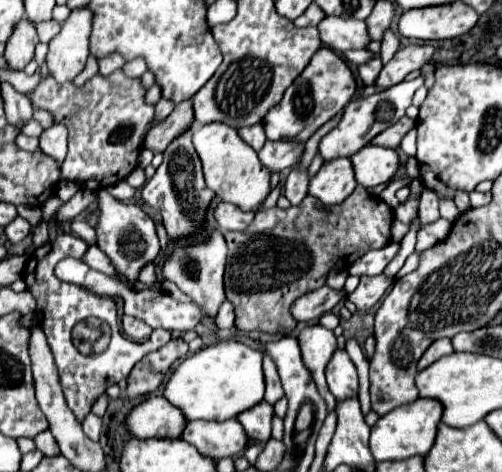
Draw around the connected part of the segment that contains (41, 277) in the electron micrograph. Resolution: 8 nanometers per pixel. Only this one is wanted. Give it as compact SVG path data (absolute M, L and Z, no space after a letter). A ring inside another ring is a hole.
M58 234L54 240L46 242L44 246L36 248L30 254L28 266L26 266L26 272L24 272L24 282L26 282L28 290L32 292L32 296L36 298L36 304L38 304L38 308L36 308L38 322L44 328L48 344L50 344L52 354L56 358L56 366L58 366L58 372L60 372L60 382L62 382L62 388L64 388L64 398L66 398L70 410L74 410L74 414L80 422L92 410L94 402L106 392L108 386L118 384L120 380L128 378L128 374L130 374L130 370L134 368L136 362L140 362L146 354L162 348L172 338L172 334L168 330L154 330L150 334L150 338L144 340L144 342L134 342L134 340L124 338L122 332L120 332L120 326L118 326L116 302L114 300L96 296L92 292L76 286L76 284L68 284L68 282L62 282L62 280L56 278L54 266L60 262L60 258L68 258L68 256L82 258L86 250L88 250L86 242L80 240L78 236ZM88 316L96 316L96 318L108 322L110 328L112 328L110 346L102 354L82 356L72 344L70 334L72 334L74 324L80 322L80 320L86 320Z

